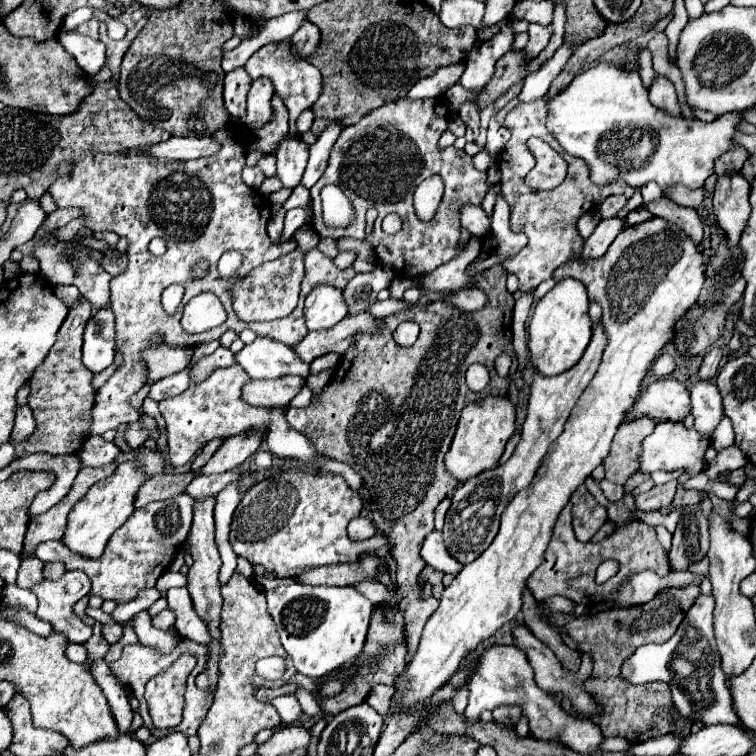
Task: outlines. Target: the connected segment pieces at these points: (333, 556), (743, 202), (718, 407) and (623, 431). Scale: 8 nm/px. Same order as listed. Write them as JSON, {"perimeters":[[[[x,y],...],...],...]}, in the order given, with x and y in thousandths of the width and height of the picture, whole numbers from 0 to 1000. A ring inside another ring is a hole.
{"perimeters":[[[[399,622],[370,624],[362,632],[347,635],[333,643],[317,669],[310,677],[304,720],[317,738],[325,738],[333,746],[344,746],[352,757],[360,757],[368,765],[392,762],[402,751],[421,751],[431,746],[463,746],[481,733],[500,728],[503,722],[516,722],[511,709],[492,709],[487,714],[466,714],[458,704],[458,696],[466,685],[471,685],[479,675],[479,661],[471,648],[466,648],[458,635],[447,627],[426,630],[426,627],[405,627]]],[[[955,230],[950,233],[944,251],[944,286],[947,296],[960,310],[963,328],[974,328],[981,307],[992,288],[992,243],[981,235],[981,230]]],[[[921,505],[913,513],[915,524],[915,548],[921,553],[918,566],[931,579],[939,579],[952,556],[958,553],[958,534],[955,524],[942,505]]],[[[857,550],[823,558],[810,582],[810,595],[799,608],[802,635],[825,640],[844,622],[847,587],[857,574],[862,574],[865,563],[865,556]]]]}

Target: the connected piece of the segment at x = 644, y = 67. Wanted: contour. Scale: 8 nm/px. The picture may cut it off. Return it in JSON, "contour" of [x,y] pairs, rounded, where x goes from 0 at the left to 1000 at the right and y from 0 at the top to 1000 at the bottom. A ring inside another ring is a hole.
{"contour":[[[851,65],[844,74],[845,99],[852,108],[854,116],[858,118],[860,111],[868,103],[869,97],[864,91],[862,71],[857,65]]]}

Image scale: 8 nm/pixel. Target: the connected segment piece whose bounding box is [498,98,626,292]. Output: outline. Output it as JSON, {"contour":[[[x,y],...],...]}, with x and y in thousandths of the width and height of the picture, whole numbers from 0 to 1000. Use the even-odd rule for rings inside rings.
{"contour":[[[712,130],[706,135],[690,135],[683,143],[677,143],[667,159],[667,167],[677,175],[677,183],[672,185],[669,196],[659,206],[659,217],[664,225],[661,257],[667,257],[667,265],[675,270],[675,304],[693,307],[698,312],[698,323],[688,331],[688,336],[683,341],[669,344],[667,354],[685,365],[685,370],[688,370],[685,384],[693,384],[693,386],[706,384],[714,373],[730,368],[730,360],[741,349],[757,344],[759,339],[767,339],[772,317],[762,302],[765,288],[770,283],[791,275],[799,267],[799,262],[804,262],[810,257],[825,257],[825,251],[828,251],[825,241],[815,241],[807,246],[786,246],[778,235],[778,222],[775,222],[772,212],[754,206],[728,177],[728,172],[722,169],[722,153],[725,153],[722,130]],[[704,180],[712,180],[714,185],[725,188],[751,214],[751,233],[738,249],[706,254],[690,243],[690,233],[696,233],[698,225],[704,225],[704,220],[709,214],[696,190],[696,185]]]}

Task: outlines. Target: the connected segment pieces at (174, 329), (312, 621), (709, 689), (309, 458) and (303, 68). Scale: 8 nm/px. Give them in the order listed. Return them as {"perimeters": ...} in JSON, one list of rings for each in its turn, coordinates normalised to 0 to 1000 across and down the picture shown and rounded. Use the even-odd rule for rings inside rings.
{"perimeters":[[[[291,169],[280,177],[283,185],[291,188],[291,198],[280,206],[272,209],[259,209],[259,212],[241,212],[241,214],[220,214],[220,212],[183,212],[183,206],[167,209],[156,204],[135,204],[127,201],[124,206],[108,206],[108,212],[101,212],[98,222],[82,233],[82,238],[74,238],[63,254],[71,262],[71,270],[77,275],[90,275],[90,272],[103,272],[111,278],[114,283],[114,299],[122,307],[132,307],[132,304],[148,304],[156,312],[167,312],[169,315],[169,357],[153,368],[148,368],[146,381],[146,405],[151,410],[153,418],[153,447],[156,447],[156,463],[164,468],[164,481],[161,487],[153,489],[153,495],[130,516],[127,524],[127,534],[124,534],[124,545],[122,545],[122,574],[138,574],[140,569],[151,569],[159,561],[169,561],[169,558],[180,558],[185,553],[183,542],[172,534],[172,524],[180,521],[193,500],[196,500],[196,484],[190,476],[190,463],[198,458],[225,458],[225,460],[254,460],[278,450],[288,450],[299,437],[310,437],[312,442],[317,442],[323,434],[333,434],[341,444],[352,444],[352,447],[362,447],[378,458],[392,458],[394,452],[402,450],[402,444],[407,442],[407,434],[402,429],[402,415],[399,415],[399,405],[402,405],[402,394],[423,376],[439,376],[444,381],[452,384],[452,378],[460,376],[463,365],[468,365],[466,354],[458,357],[447,357],[437,341],[426,339],[421,328],[410,331],[403,339],[403,364],[398,374],[397,393],[394,402],[386,415],[376,422],[365,422],[353,426],[320,426],[317,421],[312,421],[310,410],[307,410],[307,378],[304,373],[294,373],[286,365],[286,347],[288,341],[299,333],[299,331],[315,331],[323,339],[320,354],[315,360],[312,368],[323,368],[331,357],[347,352],[349,347],[365,344],[373,336],[389,331],[393,323],[390,319],[381,319],[373,323],[360,323],[354,317],[352,310],[352,294],[357,288],[357,278],[354,278],[354,265],[347,262],[339,251],[328,249],[320,238],[320,225],[323,225],[323,209],[325,209],[325,198],[328,198],[328,188],[317,183],[317,177],[328,177],[325,172],[312,172],[312,169]],[[201,315],[217,315],[220,317],[220,336],[217,339],[201,339],[196,331],[196,320]],[[262,344],[272,344],[275,347],[275,362],[265,370],[254,368],[254,354],[262,349]],[[225,376],[241,376],[246,381],[241,402],[235,407],[235,413],[230,418],[217,421],[217,410],[212,405],[212,389],[220,378]],[[262,386],[283,386],[299,413],[302,421],[294,431],[286,431],[280,437],[272,437],[267,442],[246,442],[238,431],[238,418],[241,418],[241,407],[246,405],[246,397],[251,397],[254,392],[259,392]]],[[[386,772],[352,783],[354,810],[397,892],[423,897],[468,873],[481,854],[495,799],[468,775]]],[[[931,786],[923,788],[923,794],[913,804],[913,810],[907,812],[907,820],[902,820],[902,825],[897,828],[897,836],[884,849],[847,854],[823,878],[823,897],[831,905],[837,906],[854,905],[854,902],[865,902],[865,899],[881,902],[889,913],[889,929],[892,929],[894,939],[899,942],[902,950],[915,952],[915,958],[918,955],[929,955],[931,960],[939,960],[939,958],[979,958],[979,950],[974,947],[974,942],[968,937],[968,921],[966,921],[966,913],[960,910],[960,892],[955,889],[955,878],[952,878],[947,847],[944,847],[944,791],[942,788],[931,788]],[[910,831],[918,831],[929,841],[929,849],[913,847],[910,844]]],[[[315,481],[304,487],[286,487],[272,503],[262,508],[251,508],[249,516],[243,516],[238,524],[222,526],[212,532],[212,548],[220,556],[222,563],[222,611],[230,619],[243,616],[257,606],[257,601],[278,582],[283,579],[304,579],[317,571],[328,569],[352,569],[352,587],[354,598],[373,608],[389,608],[399,616],[407,616],[418,611],[423,603],[407,577],[389,569],[378,558],[378,540],[347,540],[333,537],[323,532],[320,526],[320,511],[331,500]]],[[[376,53],[370,58],[352,58],[347,61],[341,69],[336,69],[328,82],[325,82],[325,95],[331,98],[333,106],[344,102],[354,101],[365,116],[365,124],[373,130],[376,140],[381,143],[382,149],[382,175],[384,177],[396,177],[392,168],[392,156],[410,146],[415,140],[415,135],[421,132],[421,127],[426,124],[426,101],[421,95],[421,90],[415,90],[410,82],[405,79],[394,79],[384,71],[384,53]]]]}

